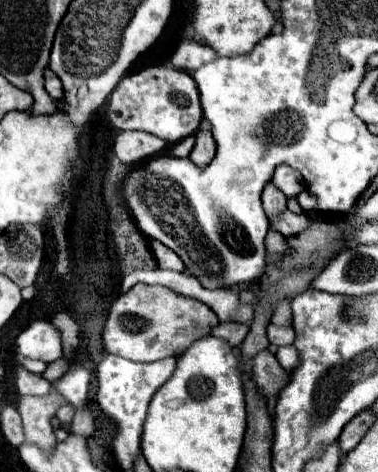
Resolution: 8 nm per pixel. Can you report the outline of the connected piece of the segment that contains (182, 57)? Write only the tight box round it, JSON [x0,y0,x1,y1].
[171,39,217,73]

